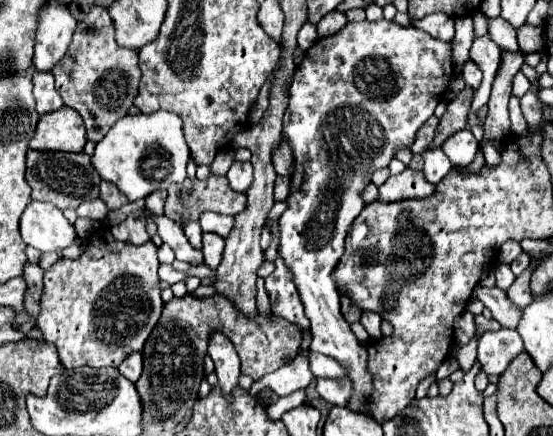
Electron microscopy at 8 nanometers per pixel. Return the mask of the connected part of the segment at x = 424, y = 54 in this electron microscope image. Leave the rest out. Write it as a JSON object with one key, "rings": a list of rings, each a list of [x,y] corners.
{"rings":[[[357,21],[347,23],[341,31],[329,37],[321,37],[299,63],[291,89],[289,107],[283,115],[283,139],[293,151],[295,173],[291,177],[291,195],[287,197],[287,209],[279,217],[279,255],[293,275],[293,283],[305,305],[305,315],[311,321],[311,351],[335,357],[349,367],[349,375],[355,385],[355,393],[349,401],[349,409],[369,413],[363,403],[371,395],[371,375],[367,371],[367,351],[359,345],[351,327],[341,315],[339,293],[331,279],[331,271],[343,255],[345,235],[353,219],[365,207],[361,197],[363,189],[371,183],[371,175],[377,169],[389,165],[399,149],[407,149],[415,141],[417,129],[433,115],[433,109],[441,101],[449,79],[453,75],[451,47],[449,43],[431,37],[417,27],[401,27],[395,21]]]}

